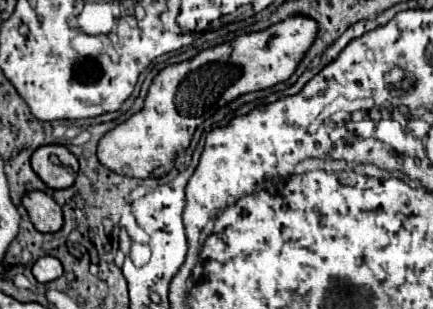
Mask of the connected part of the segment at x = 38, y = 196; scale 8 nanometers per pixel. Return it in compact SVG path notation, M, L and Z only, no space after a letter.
M34 190L22 198L32 224L40 232L58 232L62 228L62 210L46 192Z

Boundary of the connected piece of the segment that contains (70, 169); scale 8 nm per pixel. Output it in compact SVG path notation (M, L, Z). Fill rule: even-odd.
M48 144L32 154L32 168L46 186L70 188L78 174L78 160L66 146Z

